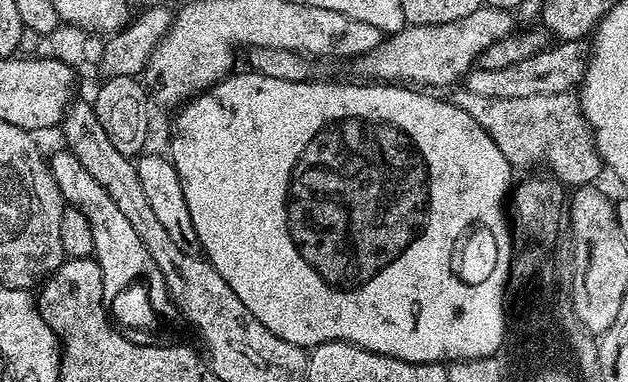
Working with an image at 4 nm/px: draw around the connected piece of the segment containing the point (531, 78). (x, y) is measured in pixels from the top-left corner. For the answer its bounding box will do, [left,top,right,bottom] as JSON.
[463,41,586,99]

